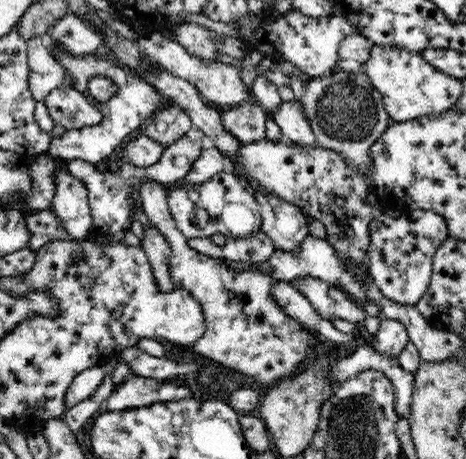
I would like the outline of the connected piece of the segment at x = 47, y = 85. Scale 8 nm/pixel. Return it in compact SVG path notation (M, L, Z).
M33 37L31 41L27 41L27 55L31 69L29 89L37 101L45 101L51 91L61 87L63 83L69 83L65 71L55 63L55 57L45 47L43 37Z

